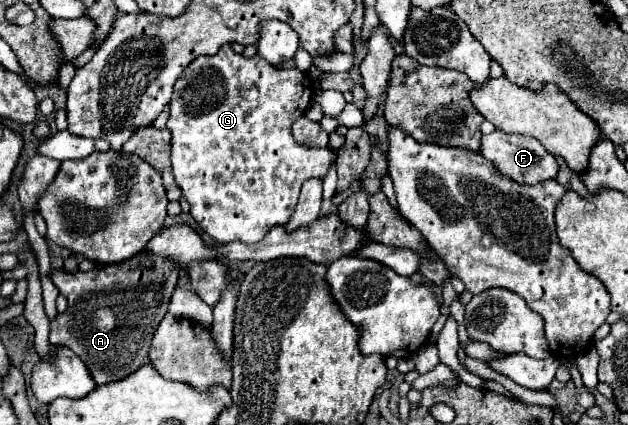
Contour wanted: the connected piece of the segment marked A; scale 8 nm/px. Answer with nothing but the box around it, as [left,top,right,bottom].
[50,256,180,384]

